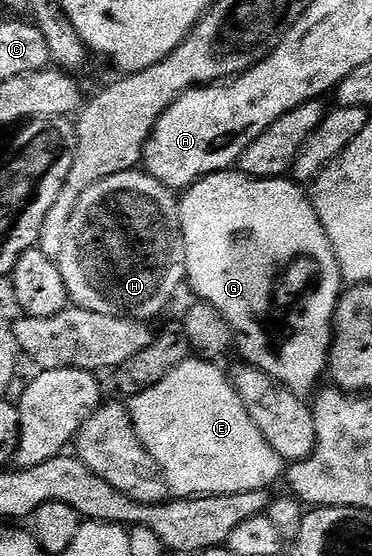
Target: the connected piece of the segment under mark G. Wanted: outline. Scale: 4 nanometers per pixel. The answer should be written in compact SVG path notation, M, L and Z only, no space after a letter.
M229 168L218 174L208 174L200 178L193 186L179 195L180 223L182 224L182 236L186 244L186 268L188 276L187 285L192 285L195 297L201 302L209 302L230 324L235 349L240 349L240 354L245 363L266 372L281 386L288 387L296 394L308 396L321 385L320 377L325 377L330 366L332 352L332 317L336 314L336 306L340 303L342 293L342 279L340 277L340 265L336 259L334 248L326 236L326 228L322 228L320 217L312 207L311 197L300 190L301 187L295 181L283 178L250 178L247 174L241 174L235 169Z

